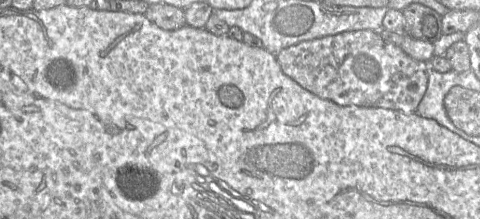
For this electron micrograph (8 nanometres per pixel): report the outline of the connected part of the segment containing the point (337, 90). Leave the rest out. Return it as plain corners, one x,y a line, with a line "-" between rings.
369,29
303,41
281,50
276,58
285,75
320,98
340,105
373,106
404,113
415,113
427,89
431,70
427,62
411,58
399,46
384,41
379,32

